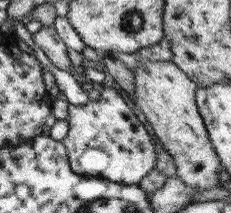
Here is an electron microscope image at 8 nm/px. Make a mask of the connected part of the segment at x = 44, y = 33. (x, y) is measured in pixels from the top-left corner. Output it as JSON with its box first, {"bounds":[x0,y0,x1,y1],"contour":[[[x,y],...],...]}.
{"bounds":[32,25,80,71],"contour":[[[42,25],[40,30],[32,33],[32,39],[36,47],[40,47],[45,52],[51,64],[58,69],[70,71],[72,68],[75,71],[80,69],[75,68],[66,54],[66,44],[53,27]]]}

